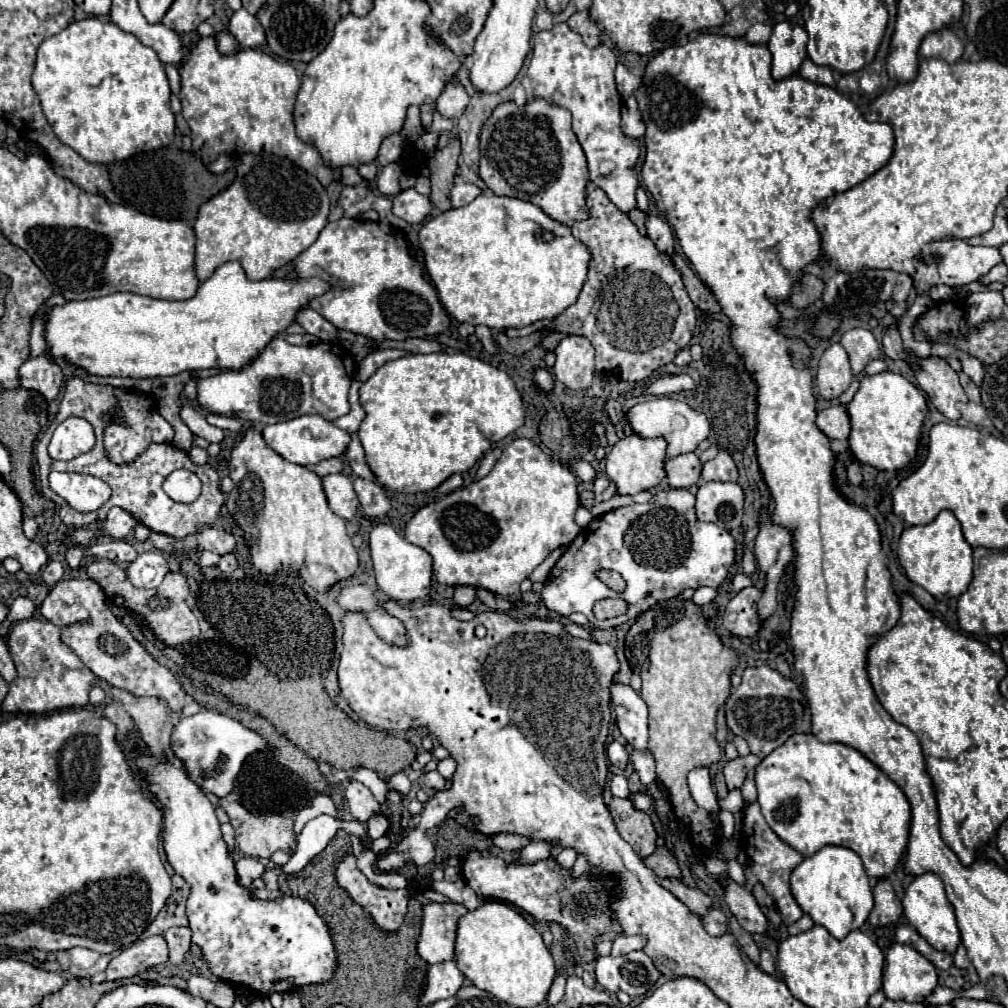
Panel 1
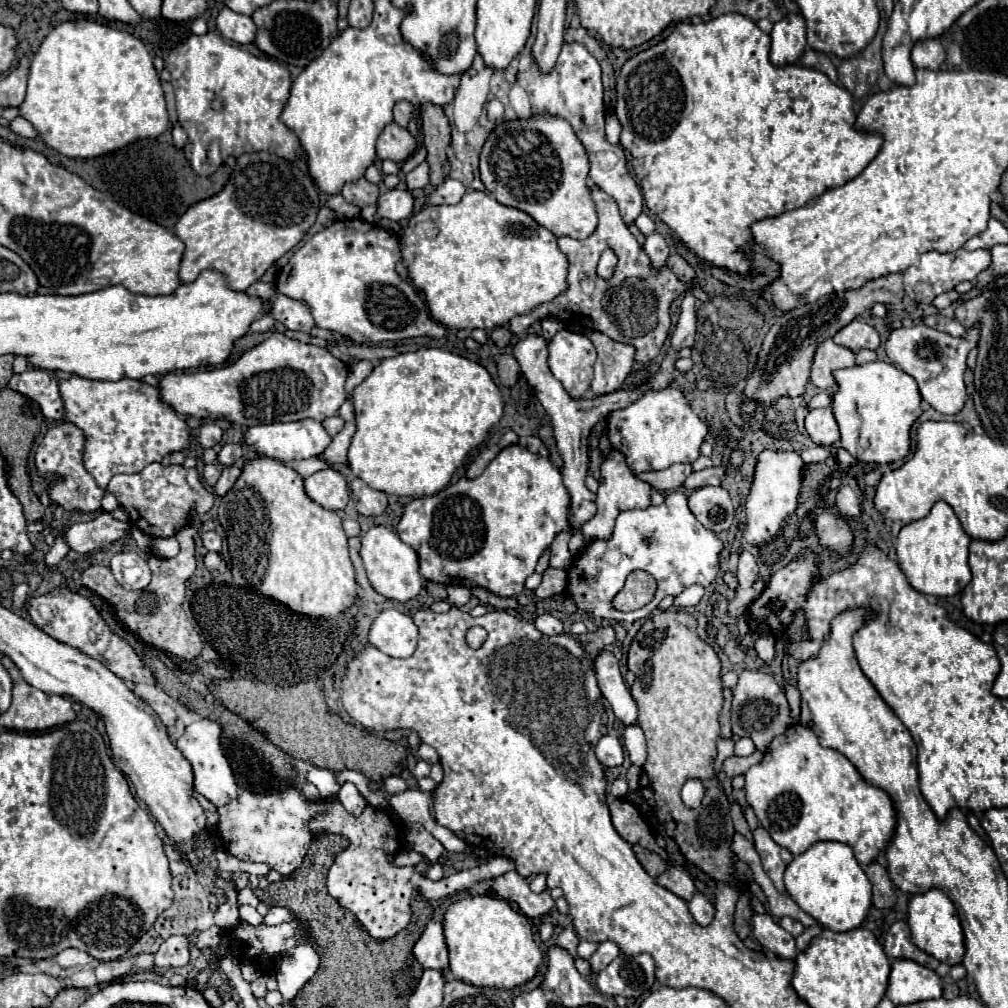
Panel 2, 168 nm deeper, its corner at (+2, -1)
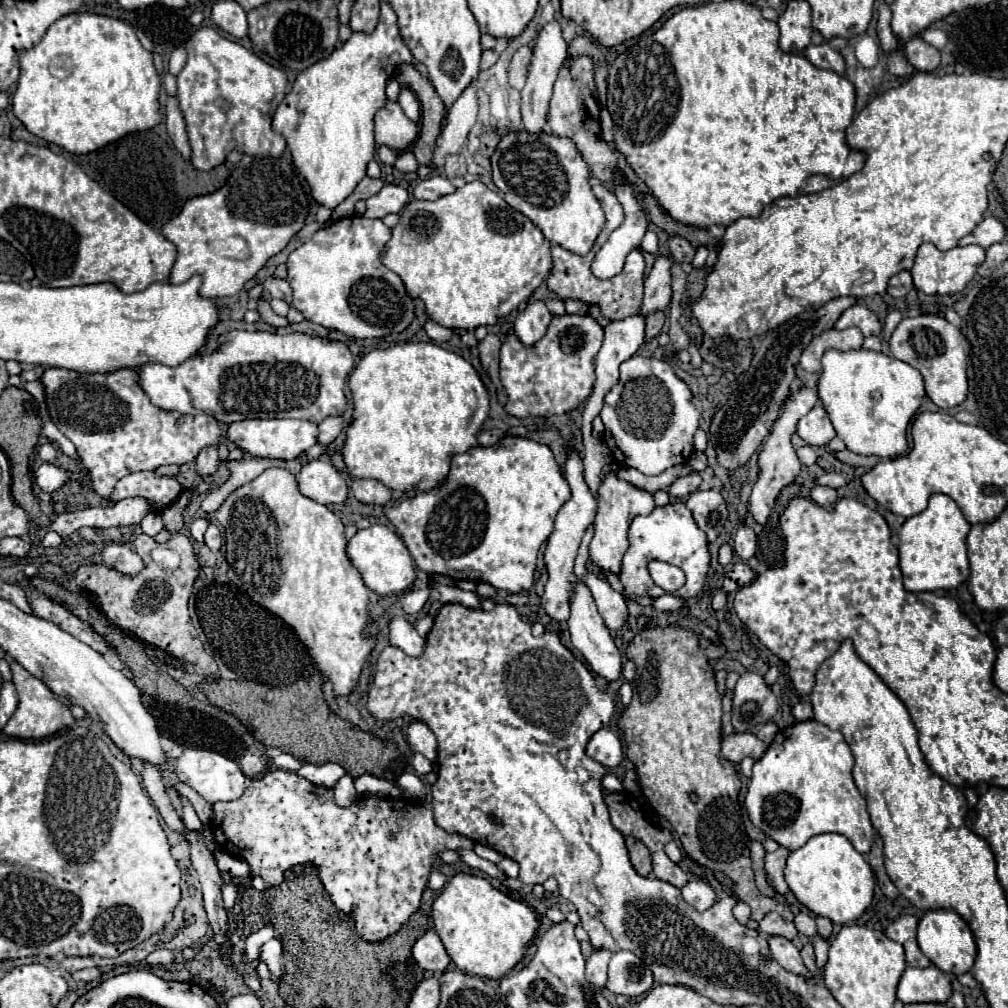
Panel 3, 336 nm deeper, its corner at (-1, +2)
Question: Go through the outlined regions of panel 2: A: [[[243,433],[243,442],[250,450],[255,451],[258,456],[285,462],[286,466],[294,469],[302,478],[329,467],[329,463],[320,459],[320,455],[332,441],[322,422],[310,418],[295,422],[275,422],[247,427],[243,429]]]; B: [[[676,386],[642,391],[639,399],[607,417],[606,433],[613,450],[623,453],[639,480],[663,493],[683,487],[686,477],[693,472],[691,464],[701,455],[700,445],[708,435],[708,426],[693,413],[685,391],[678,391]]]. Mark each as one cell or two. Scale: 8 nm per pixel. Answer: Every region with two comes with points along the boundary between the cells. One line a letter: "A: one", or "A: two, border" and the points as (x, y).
A: two, border (319, 456), (302, 458), (285, 462)
B: two, border (690, 464), (687, 462), (676, 462), (660, 470), (634, 473)

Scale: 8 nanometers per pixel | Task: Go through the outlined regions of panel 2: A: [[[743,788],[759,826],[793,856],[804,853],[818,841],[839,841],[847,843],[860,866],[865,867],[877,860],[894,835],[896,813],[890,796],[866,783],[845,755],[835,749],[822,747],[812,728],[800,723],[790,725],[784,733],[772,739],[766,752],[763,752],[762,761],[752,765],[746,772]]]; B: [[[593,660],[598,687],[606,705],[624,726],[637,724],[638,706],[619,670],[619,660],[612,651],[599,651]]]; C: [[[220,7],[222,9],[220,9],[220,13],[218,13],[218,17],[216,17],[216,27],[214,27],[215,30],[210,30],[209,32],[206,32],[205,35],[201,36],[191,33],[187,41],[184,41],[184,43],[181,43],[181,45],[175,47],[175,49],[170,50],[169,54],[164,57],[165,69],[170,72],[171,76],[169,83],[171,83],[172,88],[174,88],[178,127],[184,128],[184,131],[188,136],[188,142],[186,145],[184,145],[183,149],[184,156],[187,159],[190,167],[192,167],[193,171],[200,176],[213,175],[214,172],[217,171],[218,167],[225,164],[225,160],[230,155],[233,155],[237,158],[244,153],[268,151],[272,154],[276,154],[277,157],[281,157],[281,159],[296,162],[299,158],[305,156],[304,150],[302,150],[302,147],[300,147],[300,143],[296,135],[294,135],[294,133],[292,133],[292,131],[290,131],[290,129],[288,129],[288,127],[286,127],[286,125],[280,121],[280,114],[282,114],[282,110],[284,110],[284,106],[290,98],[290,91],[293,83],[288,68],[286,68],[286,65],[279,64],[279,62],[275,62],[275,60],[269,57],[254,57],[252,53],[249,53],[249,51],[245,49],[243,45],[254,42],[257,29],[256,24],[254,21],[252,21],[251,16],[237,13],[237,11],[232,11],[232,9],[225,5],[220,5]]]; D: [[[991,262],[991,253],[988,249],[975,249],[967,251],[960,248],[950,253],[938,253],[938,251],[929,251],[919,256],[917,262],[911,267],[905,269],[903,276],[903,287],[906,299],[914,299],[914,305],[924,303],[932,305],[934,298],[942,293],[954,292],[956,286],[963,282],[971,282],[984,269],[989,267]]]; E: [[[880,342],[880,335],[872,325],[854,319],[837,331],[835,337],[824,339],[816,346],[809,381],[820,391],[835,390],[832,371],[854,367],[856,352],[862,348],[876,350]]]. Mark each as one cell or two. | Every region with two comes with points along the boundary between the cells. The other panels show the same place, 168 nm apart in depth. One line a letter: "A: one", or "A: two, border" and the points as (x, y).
A: one
B: one
C: two, border (214, 30), (218, 31), (227, 40), (242, 46)
D: one
E: two, border (830, 338), (843, 345), (855, 352)

